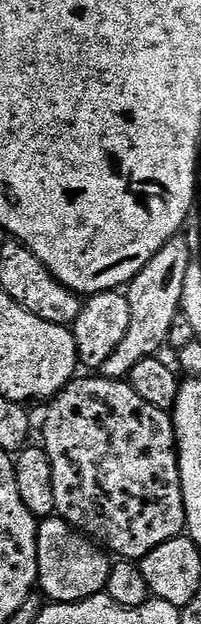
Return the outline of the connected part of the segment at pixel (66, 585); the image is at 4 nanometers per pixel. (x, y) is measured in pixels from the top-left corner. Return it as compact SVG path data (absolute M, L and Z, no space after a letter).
M53 514L39 521L36 532L37 585L53 604L73 604L86 597L101 595L109 580L109 555L89 537Z

